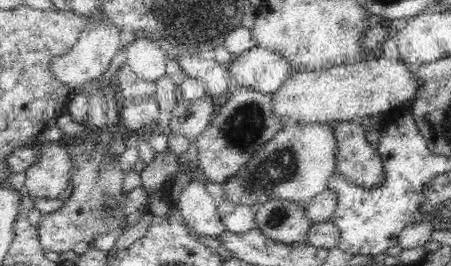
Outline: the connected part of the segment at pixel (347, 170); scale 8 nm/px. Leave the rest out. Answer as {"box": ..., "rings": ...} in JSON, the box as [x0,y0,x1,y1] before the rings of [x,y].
{"box":[335,121,383,189],"rings":[[[351,121],[335,122],[338,140],[336,173],[340,173],[359,188],[375,189],[383,185],[383,159],[366,140],[361,124]]]}

